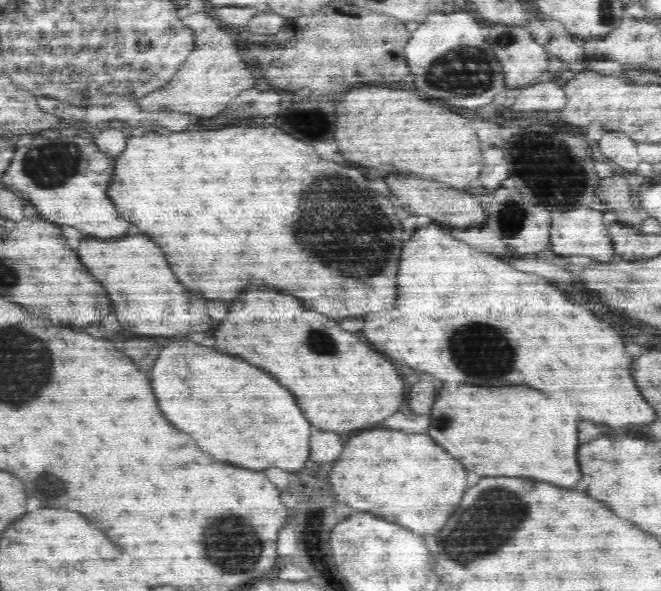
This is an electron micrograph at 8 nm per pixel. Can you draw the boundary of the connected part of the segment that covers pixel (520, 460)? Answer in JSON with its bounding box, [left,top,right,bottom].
[430,386,582,490]

